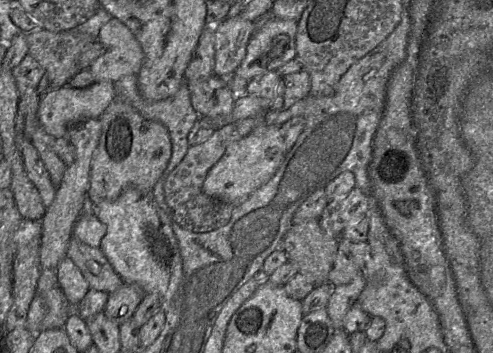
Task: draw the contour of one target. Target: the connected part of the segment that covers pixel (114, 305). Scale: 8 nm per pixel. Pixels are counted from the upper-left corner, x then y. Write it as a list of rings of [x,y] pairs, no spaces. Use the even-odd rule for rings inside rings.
[[[123,283],[116,291],[109,293],[104,314],[118,325],[132,318],[145,292],[136,284]]]

